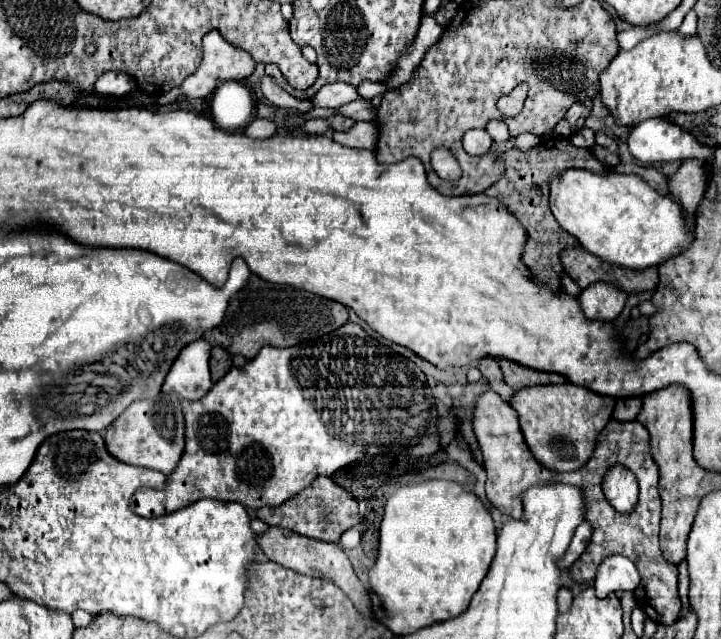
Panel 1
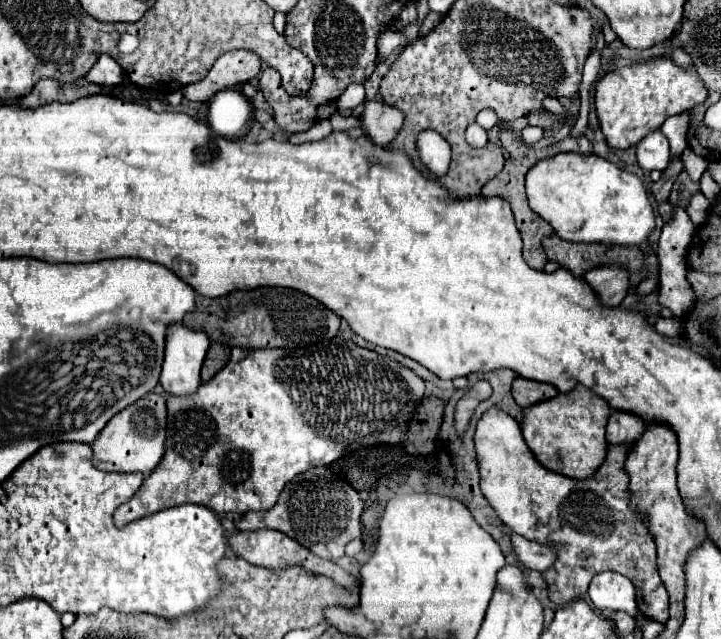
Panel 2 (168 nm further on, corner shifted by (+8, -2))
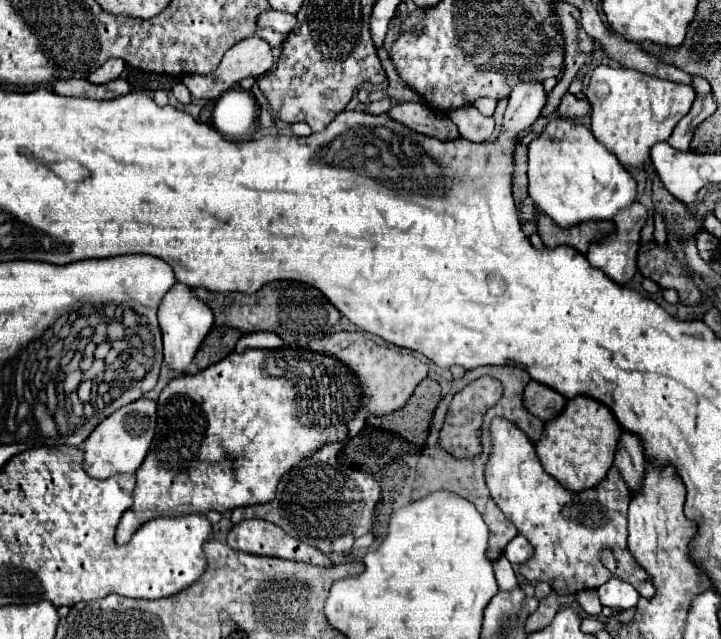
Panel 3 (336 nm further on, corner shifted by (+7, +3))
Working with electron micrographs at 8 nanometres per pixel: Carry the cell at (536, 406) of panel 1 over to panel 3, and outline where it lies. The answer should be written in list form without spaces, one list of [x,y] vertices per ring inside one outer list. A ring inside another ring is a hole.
[[[578,396],[568,400],[564,412],[558,418],[546,422],[542,438],[536,444],[536,454],[544,470],[556,478],[560,486],[570,492],[582,492],[602,482],[602,478],[612,468],[614,450],[618,448],[618,434],[622,434],[622,428],[604,404],[588,396]]]

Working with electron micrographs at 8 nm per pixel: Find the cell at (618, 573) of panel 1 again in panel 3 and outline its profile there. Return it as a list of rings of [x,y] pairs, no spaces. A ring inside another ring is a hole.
[[[612,578],[604,586],[600,586],[598,594],[600,594],[602,606],[616,608],[616,610],[634,608],[640,598],[640,594],[634,590],[634,586],[630,586],[628,582],[622,582],[618,578]]]

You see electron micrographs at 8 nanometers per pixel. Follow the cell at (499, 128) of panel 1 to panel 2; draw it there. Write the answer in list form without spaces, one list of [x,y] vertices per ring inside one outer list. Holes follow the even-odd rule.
[[[483,109],[483,111],[477,115],[477,123],[479,123],[485,131],[489,131],[491,127],[495,127],[495,125],[499,123],[499,119],[497,119],[497,115],[495,115],[491,109]]]

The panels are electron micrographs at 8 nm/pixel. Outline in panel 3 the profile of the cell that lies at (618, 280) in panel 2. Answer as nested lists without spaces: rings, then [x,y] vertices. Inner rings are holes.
[[[634,202],[634,206],[620,210],[618,218],[614,218],[616,230],[602,238],[602,242],[594,242],[594,246],[590,246],[590,250],[586,252],[586,258],[592,266],[600,268],[606,276],[610,276],[614,282],[618,284],[628,284],[630,278],[636,272],[636,252],[638,252],[638,242],[640,242],[640,230],[646,222],[646,208],[640,202]]]

